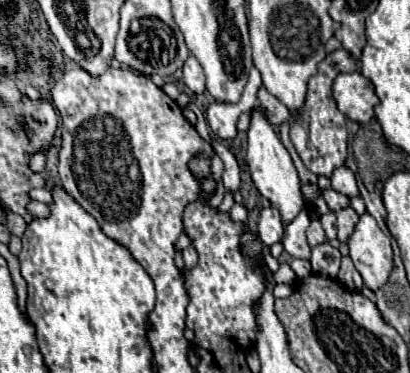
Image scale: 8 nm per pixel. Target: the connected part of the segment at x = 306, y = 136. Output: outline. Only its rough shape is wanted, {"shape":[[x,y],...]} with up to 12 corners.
{"shape":[[337,49],[309,79],[291,141],[315,175],[347,157],[345,115],[331,85],[357,63]]}

